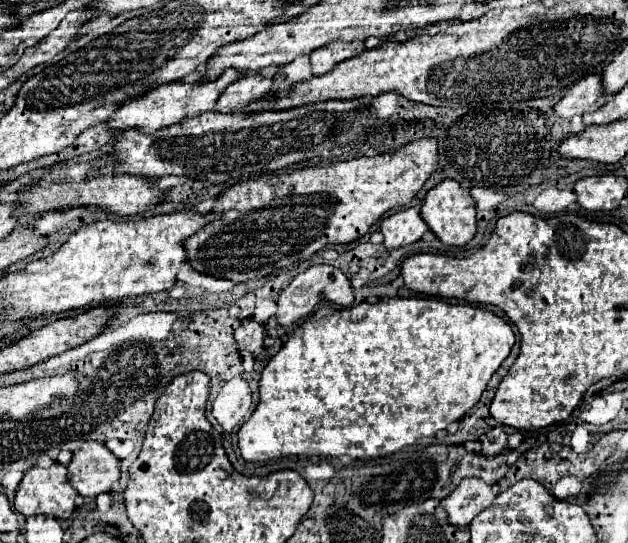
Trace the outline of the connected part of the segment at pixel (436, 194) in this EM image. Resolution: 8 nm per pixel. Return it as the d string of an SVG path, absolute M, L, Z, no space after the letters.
M442 180L432 190L428 190L422 204L422 218L430 226L430 230L438 236L442 244L448 246L464 246L476 234L476 210L474 200L468 190L464 190L456 180Z

